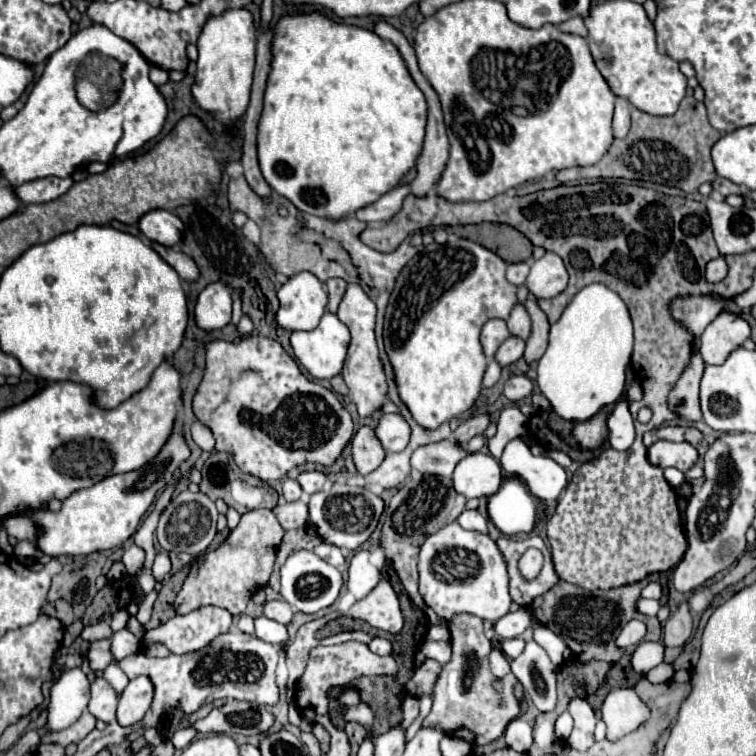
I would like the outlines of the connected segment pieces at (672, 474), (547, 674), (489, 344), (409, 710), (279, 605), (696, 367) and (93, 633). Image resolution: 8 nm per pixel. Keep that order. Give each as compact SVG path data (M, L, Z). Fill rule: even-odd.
M674 467L664 469L664 476L674 488L679 487L685 481L684 473Z
M530 641L522 655L512 659L512 673L524 685L524 691L532 697L538 711L548 713L556 707L556 667L548 659L546 651Z
M490 319L484 327L482 327L482 347L484 347L484 355L488 359L494 359L498 347L510 337L510 331L506 327L506 321L502 319Z
M406 695L404 703L402 703L402 711L404 711L404 719L402 719L402 729L408 729L412 725L412 721L418 717L418 699Z
M266 601L264 603L264 615L272 621L288 625L292 619L292 609L286 601Z
M692 351L686 369L682 371L674 389L670 391L668 405L684 421L700 421L702 419L700 403L698 403L698 385L700 385L702 369L704 369L704 361L702 361L700 353Z
M108 619L102 621L102 623L96 623L96 625L84 627L84 631L82 631L82 639L86 639L86 641L104 639L104 637L112 637L112 627L110 627Z

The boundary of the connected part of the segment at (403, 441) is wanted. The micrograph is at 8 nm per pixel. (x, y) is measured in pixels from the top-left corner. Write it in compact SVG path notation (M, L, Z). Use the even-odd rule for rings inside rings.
M398 413L382 415L382 419L376 427L376 437L382 441L382 445L388 453L402 451L410 441L410 425Z

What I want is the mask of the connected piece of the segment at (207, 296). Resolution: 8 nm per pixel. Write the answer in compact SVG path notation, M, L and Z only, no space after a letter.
M224 283L208 285L196 301L194 319L196 325L204 331L222 329L230 323L232 315L232 291Z

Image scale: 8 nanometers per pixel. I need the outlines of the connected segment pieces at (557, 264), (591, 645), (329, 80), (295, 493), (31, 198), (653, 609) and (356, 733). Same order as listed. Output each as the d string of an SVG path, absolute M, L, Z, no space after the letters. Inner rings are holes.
M546 253L542 259L532 263L526 285L536 299L556 297L568 285L568 271L564 261L556 253Z
M560 581L554 585L554 589L546 591L542 597L536 597L530 607L534 617L550 631L554 631L572 649L574 657L580 663L602 659L614 665L620 661L622 649L616 647L614 641L620 633L620 627L624 625L624 619L618 603L606 599L604 591L586 591L578 585Z
M312 11L312 13L282 15L272 27L270 51L272 51L272 63L270 63L270 73L268 73L266 91L264 91L264 109L258 121L258 161L260 161L262 175L266 177L266 183L278 195L294 203L300 211L320 215L320 217L334 217L334 219L342 219L344 215L354 213L356 209L366 207L374 203L378 197L382 197L384 193L392 191L398 185L400 177L414 167L418 149L422 147L422 137L424 137L424 127L426 127L426 99L422 97L422 91L414 85L398 49L394 49L390 41L378 37L374 31L368 31L356 25L336 23L322 11Z
M286 479L286 481L284 481L284 487L282 487L282 497L284 497L286 501L298 501L300 495L302 495L300 485L298 485L294 479Z
M44 177L38 181L30 181L24 183L20 187L16 187L16 195L20 197L22 203L46 203L52 199L58 199L60 195L64 195L72 185L72 179L66 177Z
M640 599L638 601L638 611L644 615L656 615L660 609L660 603L656 599Z
M346 723L346 733L348 733L348 739L350 739L350 745L352 745L352 753L356 753L356 749L362 745L364 737L366 737L366 727L360 725L360 723Z

